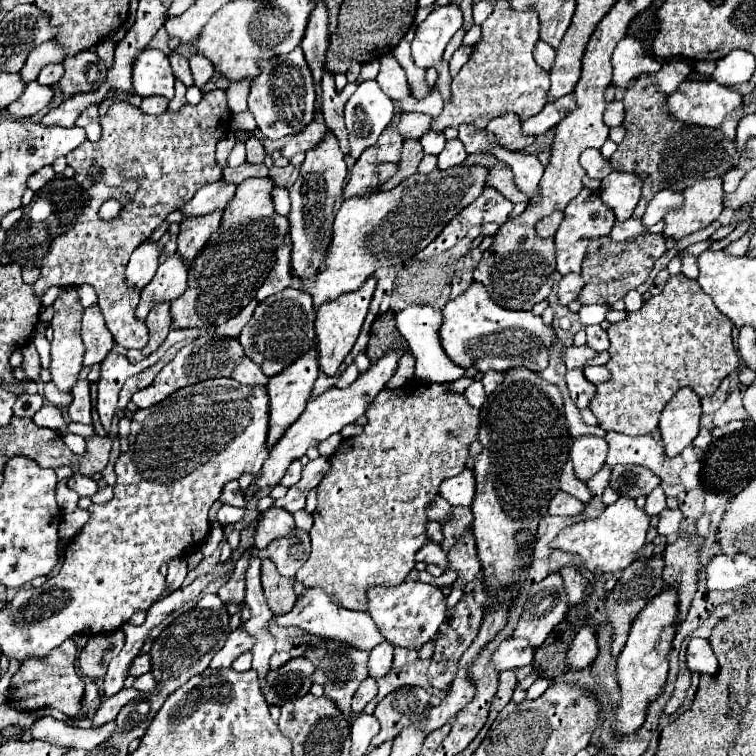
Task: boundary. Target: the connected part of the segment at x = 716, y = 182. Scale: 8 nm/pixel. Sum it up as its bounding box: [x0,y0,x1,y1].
[663,175,723,239]

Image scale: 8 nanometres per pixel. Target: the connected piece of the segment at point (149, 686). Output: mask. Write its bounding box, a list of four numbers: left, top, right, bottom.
[133,673,155,693]

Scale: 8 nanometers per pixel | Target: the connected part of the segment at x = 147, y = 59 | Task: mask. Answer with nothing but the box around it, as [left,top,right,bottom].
[131,49,175,99]

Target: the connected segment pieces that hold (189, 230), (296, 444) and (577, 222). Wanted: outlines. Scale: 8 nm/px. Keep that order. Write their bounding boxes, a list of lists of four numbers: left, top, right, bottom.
[[177,211,221,263],[245,351,403,491],[555,189,615,275]]

